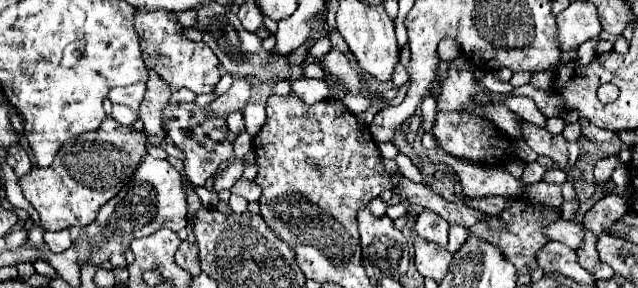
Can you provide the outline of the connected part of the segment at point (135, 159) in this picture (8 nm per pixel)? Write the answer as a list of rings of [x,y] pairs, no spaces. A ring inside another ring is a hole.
[[[106,118],[98,130],[70,138],[58,150],[50,168],[32,168],[20,178],[20,186],[24,198],[40,212],[40,224],[44,230],[54,232],[72,226],[86,226],[96,218],[98,210],[128,184],[144,154],[144,132],[136,132],[132,126],[122,126],[116,120]]]

